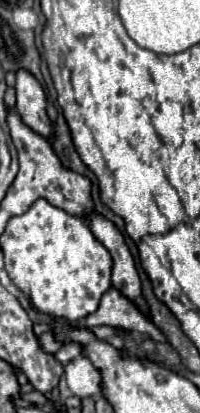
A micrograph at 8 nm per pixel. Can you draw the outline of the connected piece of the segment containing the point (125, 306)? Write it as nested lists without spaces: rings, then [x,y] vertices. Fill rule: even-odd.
[[[109,288],[103,298],[99,308],[87,316],[81,322],[73,322],[69,324],[71,328],[93,328],[93,326],[115,326],[115,328],[125,328],[125,330],[135,330],[135,332],[145,332],[149,334],[155,342],[167,342],[167,336],[163,336],[163,332],[159,332],[159,328],[155,328],[155,324],[151,324],[151,320],[147,316],[143,316],[135,304],[131,304],[131,300],[127,300],[125,296],[119,296],[119,292],[115,292],[115,288]]]

